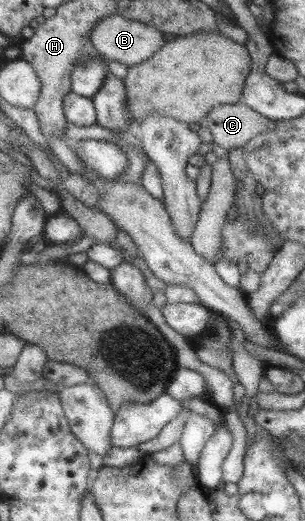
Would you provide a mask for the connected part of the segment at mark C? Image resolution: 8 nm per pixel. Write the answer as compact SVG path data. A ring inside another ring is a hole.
M235 103L215 105L202 124L210 130L214 144L229 150L244 146L253 136L274 128L276 121L270 121L242 103Z

